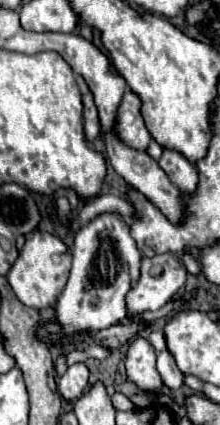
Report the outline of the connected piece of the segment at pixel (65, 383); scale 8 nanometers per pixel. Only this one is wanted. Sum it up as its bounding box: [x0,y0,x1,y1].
[57,363,89,401]

